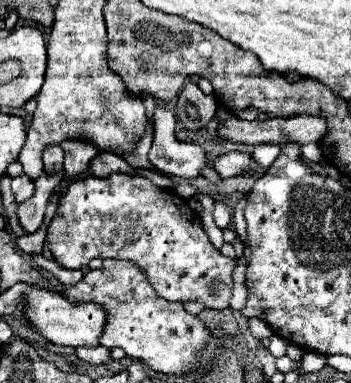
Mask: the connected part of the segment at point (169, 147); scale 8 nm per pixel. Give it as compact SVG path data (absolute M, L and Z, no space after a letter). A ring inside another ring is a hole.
M163 105L155 107L155 139L149 151L149 161L161 173L195 181L199 177L199 169L207 165L205 153L199 145L177 141L175 123L177 119L169 109Z

